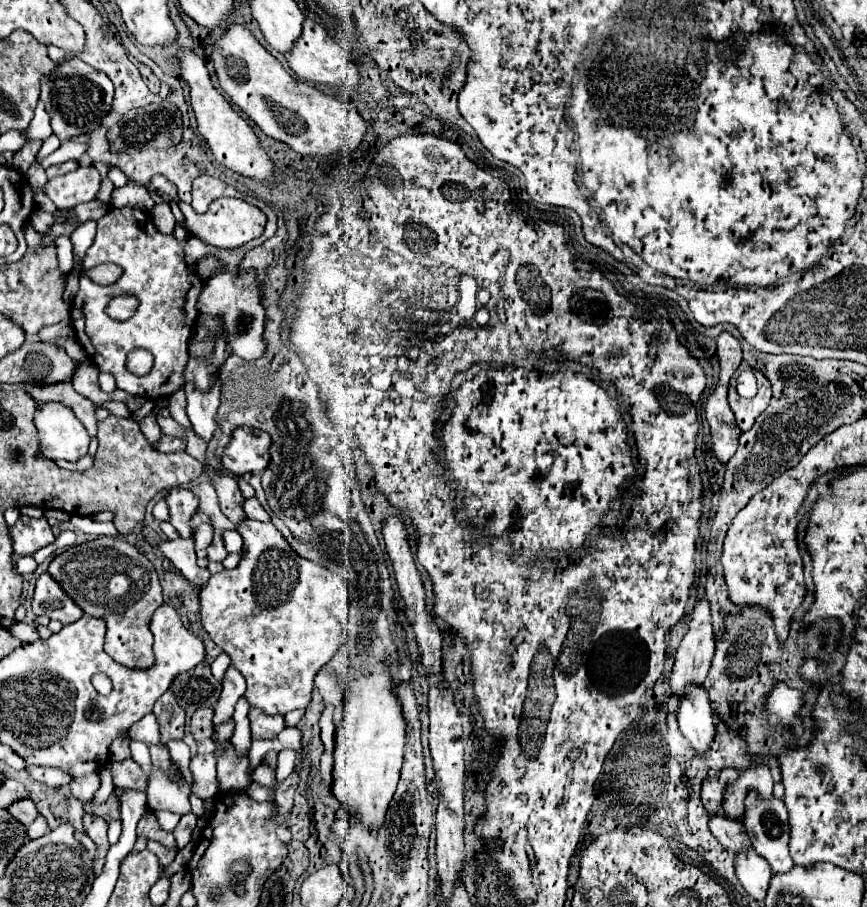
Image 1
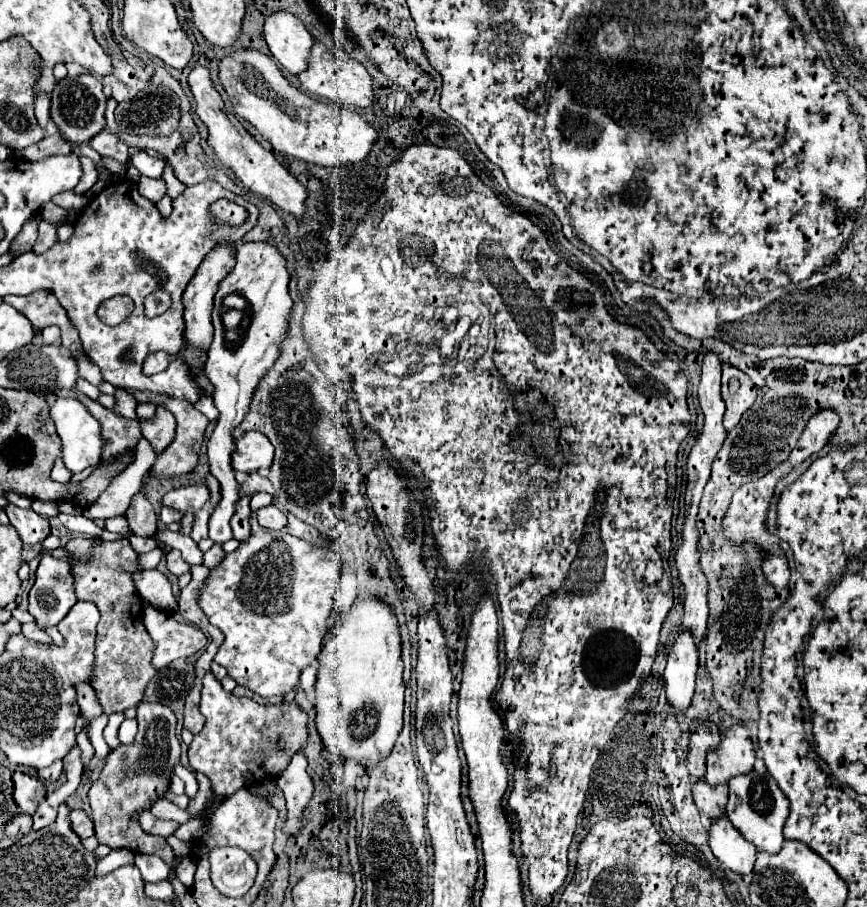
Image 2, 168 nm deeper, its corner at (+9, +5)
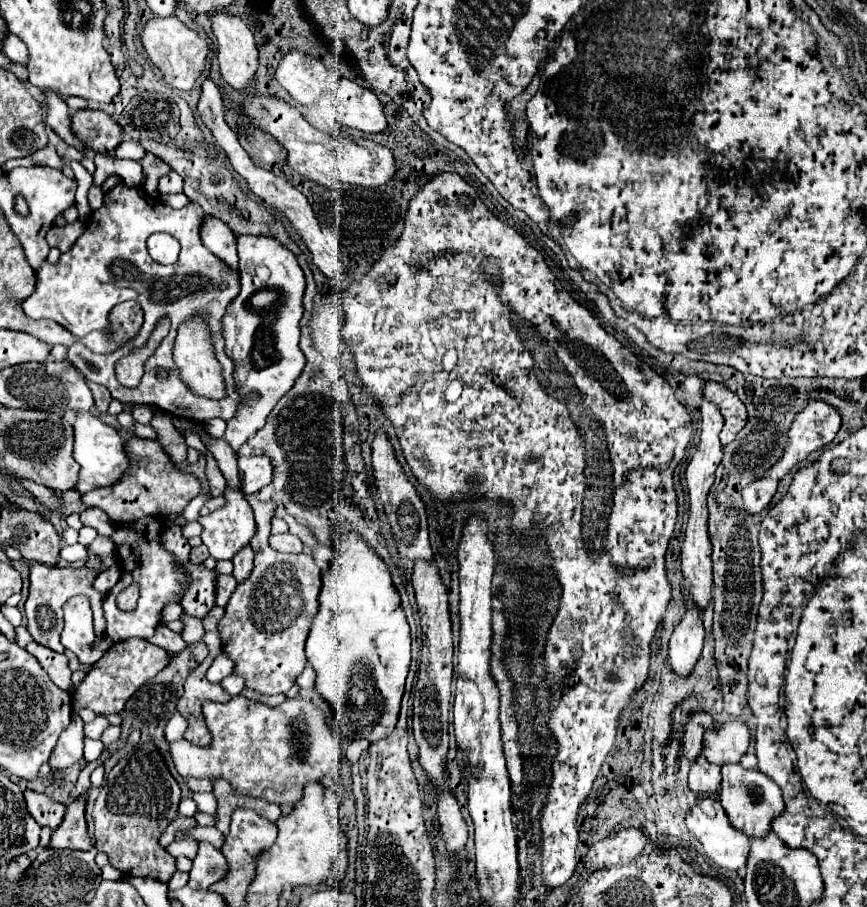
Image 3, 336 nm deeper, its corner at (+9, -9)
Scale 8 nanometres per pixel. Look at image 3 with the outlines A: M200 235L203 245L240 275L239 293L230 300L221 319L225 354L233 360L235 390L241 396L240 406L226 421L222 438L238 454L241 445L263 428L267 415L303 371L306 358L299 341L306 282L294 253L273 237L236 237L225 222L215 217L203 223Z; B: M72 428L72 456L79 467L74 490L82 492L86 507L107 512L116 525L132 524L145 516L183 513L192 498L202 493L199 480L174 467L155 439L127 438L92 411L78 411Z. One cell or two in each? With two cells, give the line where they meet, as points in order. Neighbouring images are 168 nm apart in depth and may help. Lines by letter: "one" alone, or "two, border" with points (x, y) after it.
A: two, border (237, 237), (237, 255), (238, 273)
B: two, border (127, 438), (123, 447), (129, 465), (120, 477), (110, 485), (102, 485), (82, 492)

